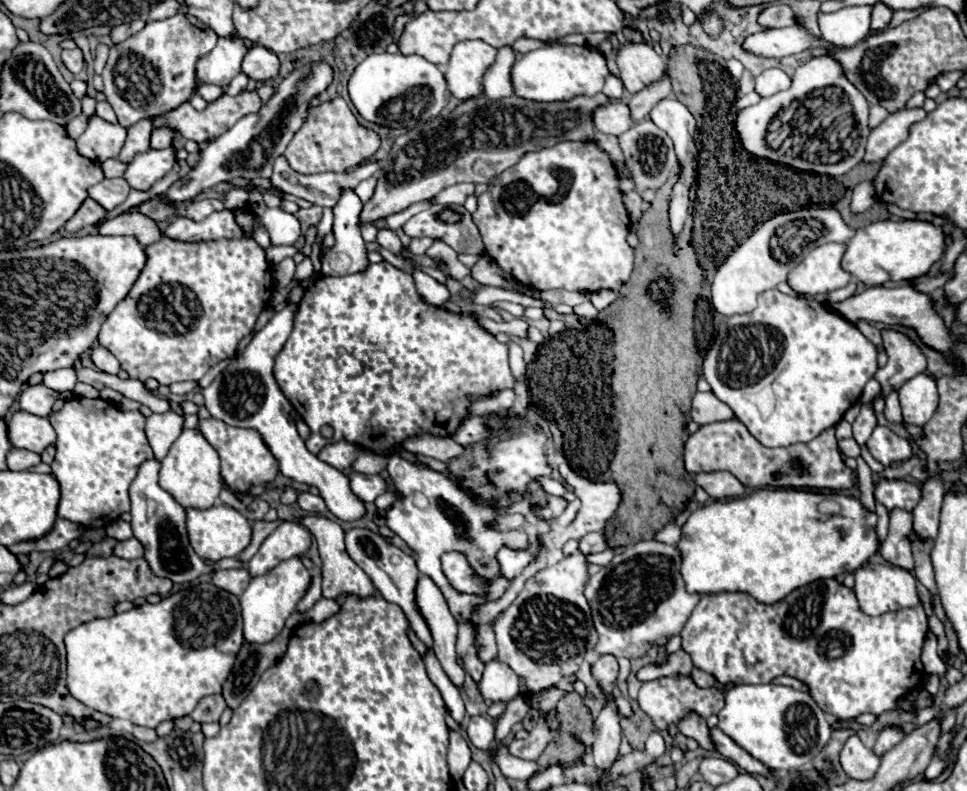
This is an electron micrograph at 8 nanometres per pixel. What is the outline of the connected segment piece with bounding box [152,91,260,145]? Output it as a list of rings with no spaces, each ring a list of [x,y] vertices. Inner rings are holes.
[[[244,91],[236,97],[230,97],[230,95],[222,95],[220,99],[212,101],[204,111],[194,111],[192,105],[186,101],[184,105],[180,105],[180,109],[174,109],[172,113],[164,115],[164,117],[158,117],[154,119],[154,127],[156,125],[172,125],[172,129],[180,131],[186,139],[192,139],[196,141],[198,145],[202,145],[204,141],[212,143],[214,139],[218,139],[222,133],[226,133],[232,125],[236,125],[242,117],[250,115],[250,113],[258,113],[260,111],[260,97],[256,95],[256,91]]]

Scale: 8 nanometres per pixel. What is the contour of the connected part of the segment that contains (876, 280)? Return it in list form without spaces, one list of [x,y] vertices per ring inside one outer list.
[[[878,221],[856,231],[844,253],[844,269],[866,285],[882,285],[886,281],[910,281],[926,275],[930,267],[944,257],[946,233],[928,221]]]

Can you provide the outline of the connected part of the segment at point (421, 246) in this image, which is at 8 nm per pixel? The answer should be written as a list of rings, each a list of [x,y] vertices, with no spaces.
[[[422,237],[422,239],[412,239],[412,243],[410,243],[410,247],[408,247],[408,251],[412,253],[412,255],[420,255],[420,253],[424,253],[432,243],[434,243],[436,239],[430,239],[430,237]]]

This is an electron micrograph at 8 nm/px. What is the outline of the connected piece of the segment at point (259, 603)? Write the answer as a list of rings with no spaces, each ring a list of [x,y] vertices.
[[[296,557],[282,561],[276,569],[272,569],[262,577],[254,577],[240,597],[244,639],[248,643],[272,641],[284,629],[286,619],[296,611],[296,603],[304,595],[304,589],[308,589],[308,581],[310,571]]]

